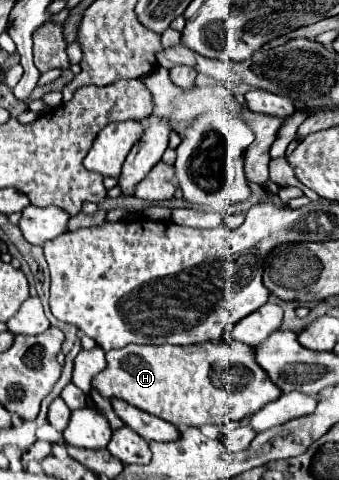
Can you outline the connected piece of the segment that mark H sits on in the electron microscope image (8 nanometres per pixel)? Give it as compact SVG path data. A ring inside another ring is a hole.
M201 343L201 345L127 345L123 349L111 349L105 353L107 367L97 373L91 379L91 387L101 393L105 399L123 399L125 403L151 413L155 417L161 417L175 427L187 425L187 427L199 427L205 423L211 425L223 425L227 421L239 421L245 415L257 413L263 405L279 399L281 391L267 373L255 363L253 349L243 343ZM211 379L219 379L219 385L215 385Z

